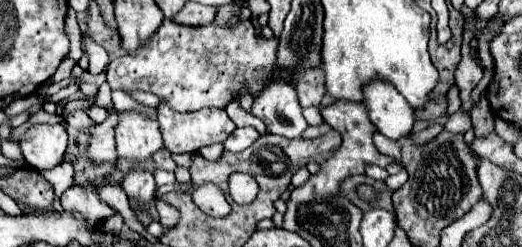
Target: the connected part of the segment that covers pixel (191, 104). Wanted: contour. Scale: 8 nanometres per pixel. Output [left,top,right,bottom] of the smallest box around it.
[106,16,278,112]

